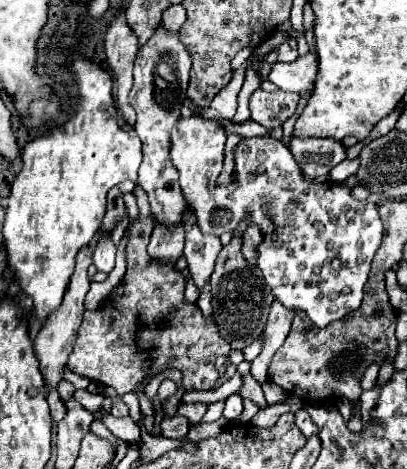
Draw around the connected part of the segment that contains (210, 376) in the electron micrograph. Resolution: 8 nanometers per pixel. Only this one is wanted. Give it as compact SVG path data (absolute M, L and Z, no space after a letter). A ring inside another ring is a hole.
M135 188L133 194L137 196L139 214L129 224L125 278L97 310L85 310L67 366L91 382L115 388L119 396L137 392L149 374L161 374L171 368L183 374L183 392L209 390L219 380L215 360L227 356L231 346L219 334L213 318L205 318L197 304L185 302L185 278L175 264L161 264L149 256L147 244L157 220L153 220L147 194L141 188ZM145 362L151 362L147 372L143 370Z

